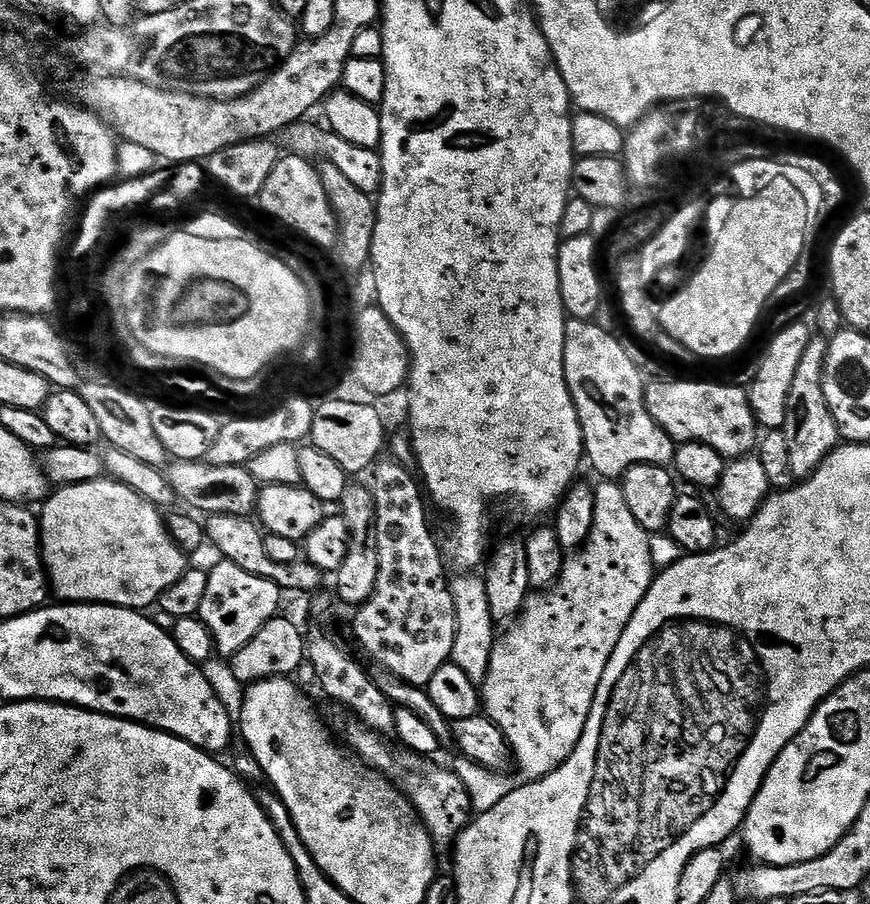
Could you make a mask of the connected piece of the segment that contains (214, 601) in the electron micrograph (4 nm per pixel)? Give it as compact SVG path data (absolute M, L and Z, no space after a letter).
M221 559L220 564L210 568L206 582L206 594L202 594L202 606L198 619L210 630L215 651L225 658L235 656L254 634L270 620L277 619L282 589L272 580L254 574L246 574L242 566Z

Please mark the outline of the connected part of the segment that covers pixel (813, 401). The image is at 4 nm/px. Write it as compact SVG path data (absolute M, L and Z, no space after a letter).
M813 338L798 362L798 371L794 374L794 386L790 386L788 413L782 431L786 434L786 443L790 449L790 470L797 481L803 482L818 471L822 461L841 443L840 431L830 414L830 406L824 393L824 359L828 353L828 340Z

